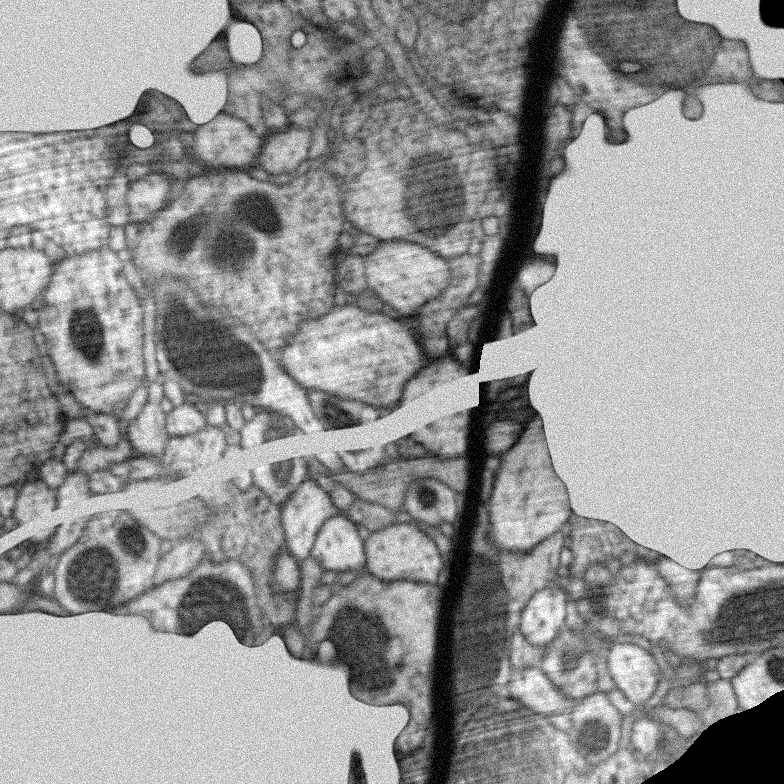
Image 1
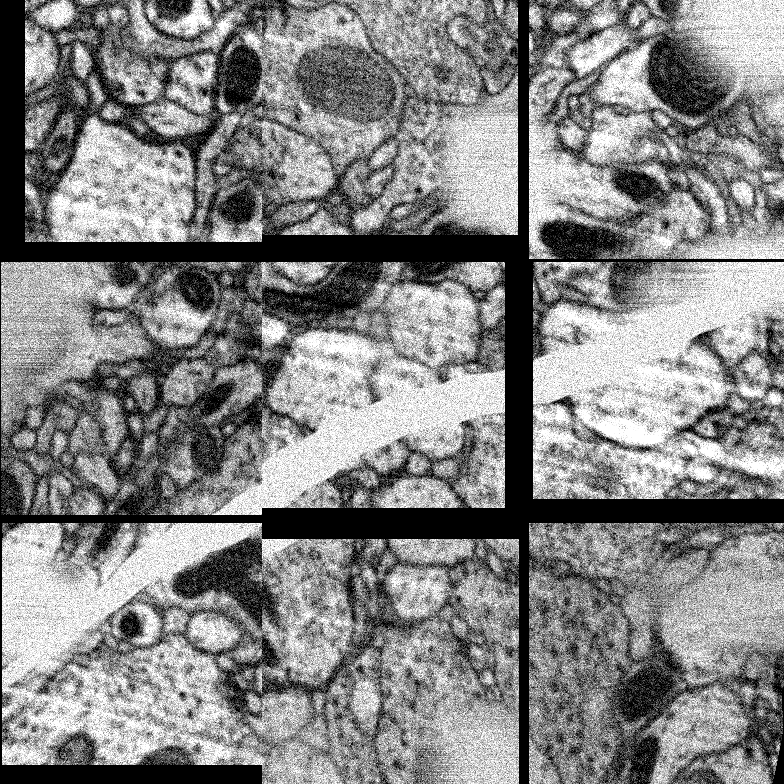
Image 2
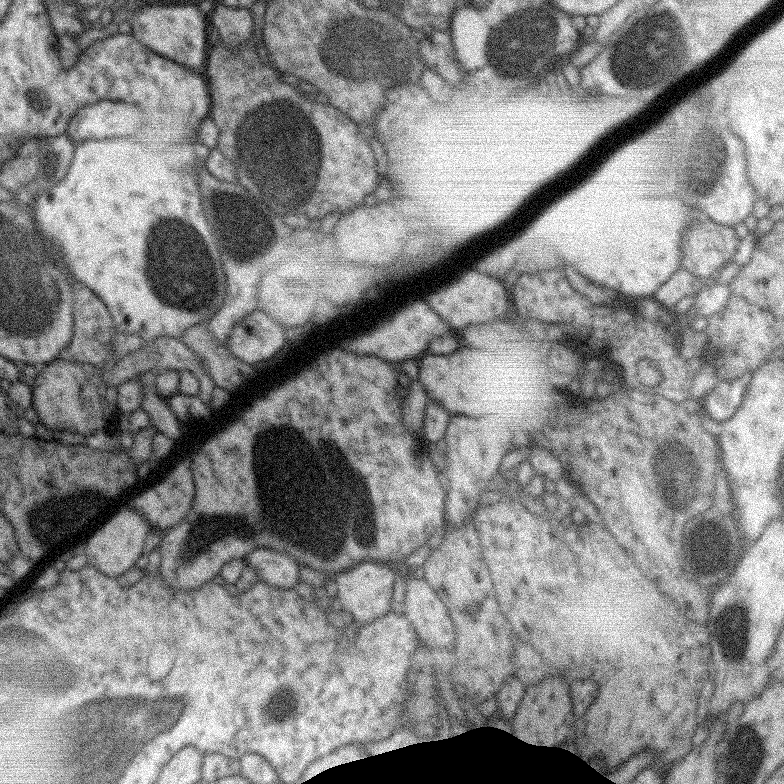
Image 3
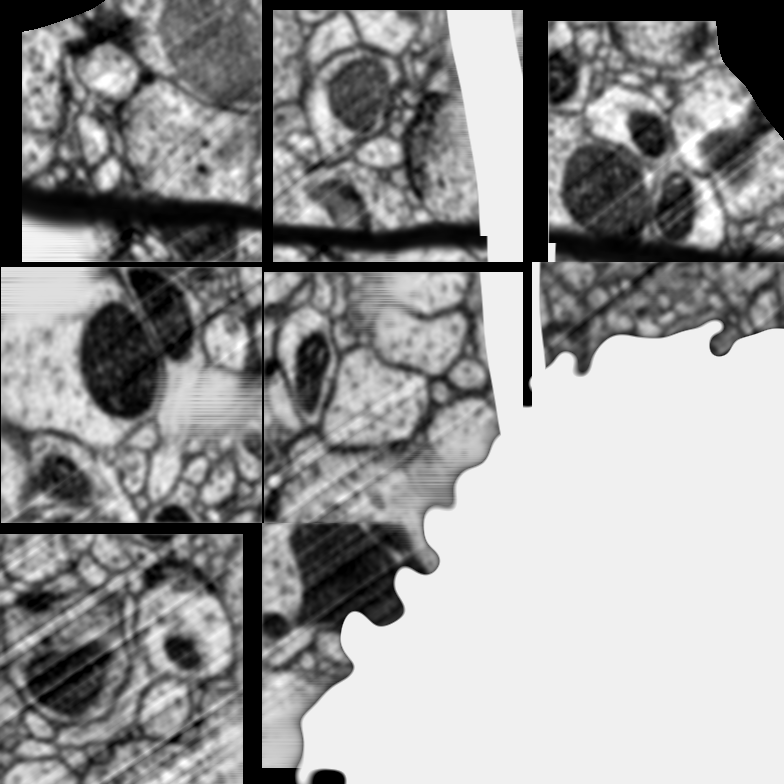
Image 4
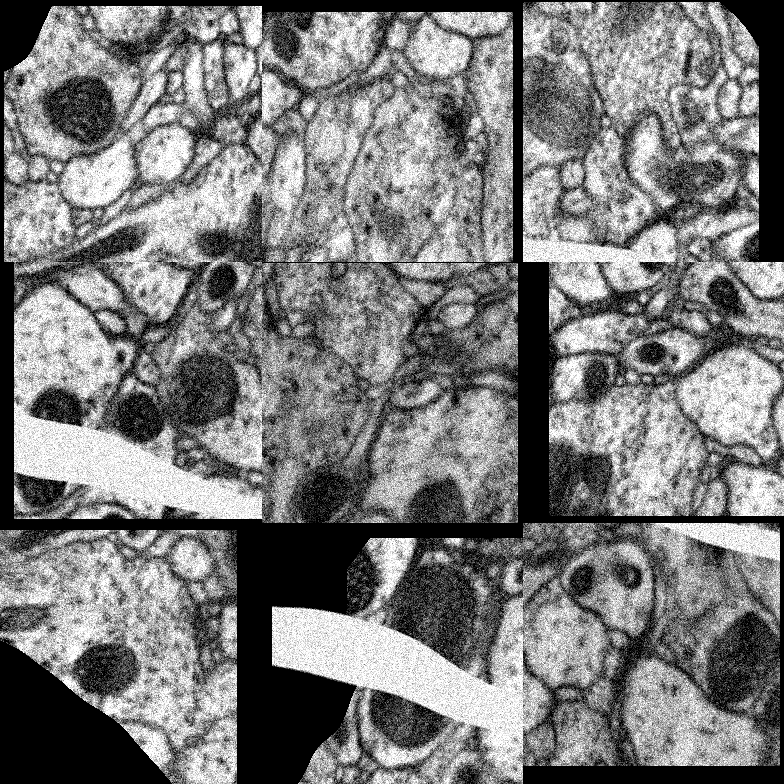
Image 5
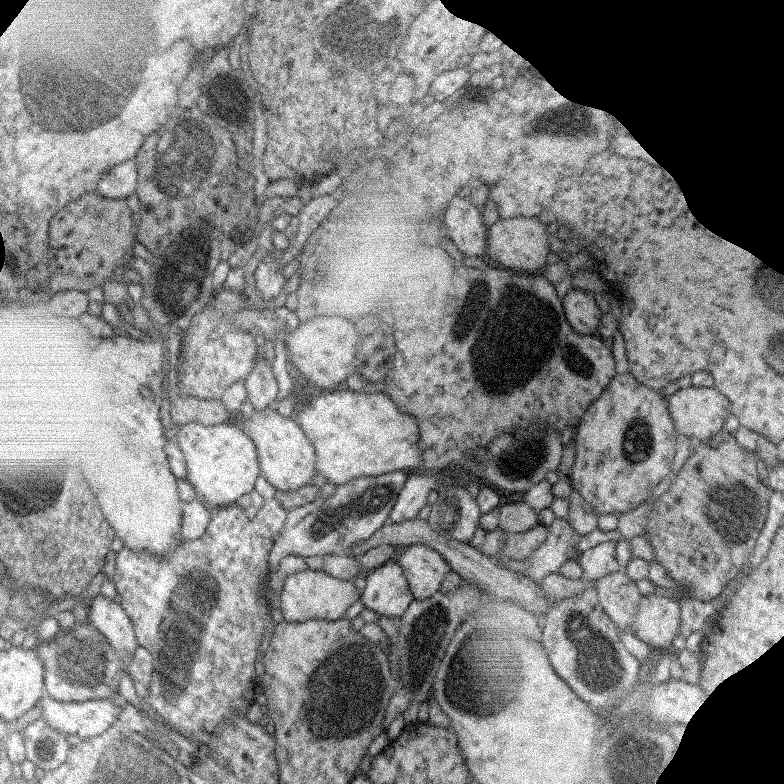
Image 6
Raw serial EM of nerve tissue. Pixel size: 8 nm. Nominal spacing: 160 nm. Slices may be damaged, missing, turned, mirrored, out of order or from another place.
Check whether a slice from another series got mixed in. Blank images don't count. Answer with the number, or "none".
none

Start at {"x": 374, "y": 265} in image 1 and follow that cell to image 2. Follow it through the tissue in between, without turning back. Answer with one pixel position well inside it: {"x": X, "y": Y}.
{"x": 424, "y": 502}

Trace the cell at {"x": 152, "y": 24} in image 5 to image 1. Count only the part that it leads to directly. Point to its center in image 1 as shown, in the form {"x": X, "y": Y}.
{"x": 36, "y": 510}

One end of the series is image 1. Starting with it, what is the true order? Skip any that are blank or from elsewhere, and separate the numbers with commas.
1, 6, 4, 3, 5, 2

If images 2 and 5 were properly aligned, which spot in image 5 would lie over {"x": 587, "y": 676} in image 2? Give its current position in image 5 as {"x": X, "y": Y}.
{"x": 302, "y": 446}

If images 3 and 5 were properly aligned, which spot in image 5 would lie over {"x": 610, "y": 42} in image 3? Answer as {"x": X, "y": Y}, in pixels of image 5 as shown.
{"x": 750, "y": 231}

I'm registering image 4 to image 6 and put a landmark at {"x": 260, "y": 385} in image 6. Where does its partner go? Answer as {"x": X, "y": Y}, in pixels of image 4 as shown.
{"x": 467, "y": 371}

